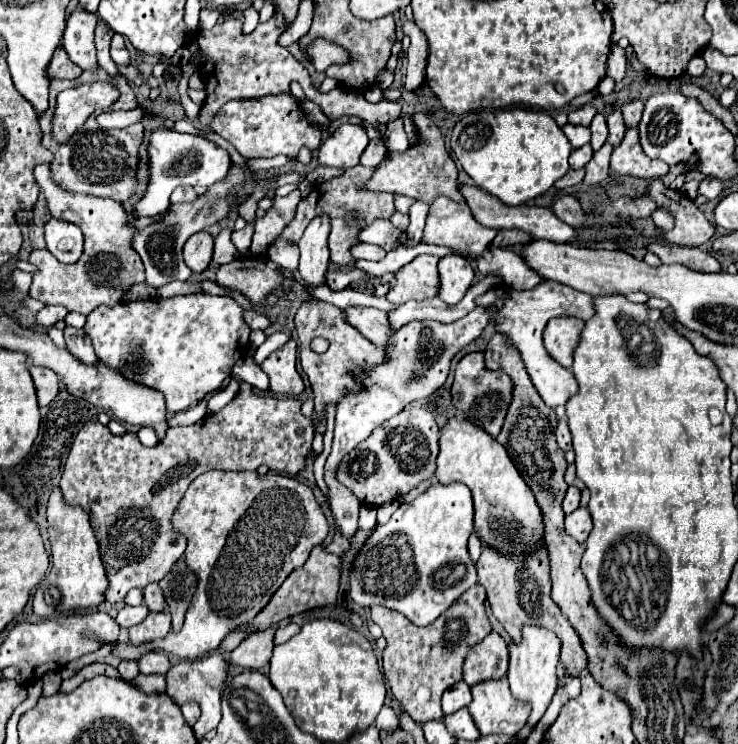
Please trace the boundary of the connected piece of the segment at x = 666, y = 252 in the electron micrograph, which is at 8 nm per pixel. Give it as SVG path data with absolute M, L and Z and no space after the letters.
M653 242L647 246L647 250L657 254L663 264L683 264L699 272L719 272L721 270L721 264L717 262L717 258L713 258L709 252L703 252L699 248Z

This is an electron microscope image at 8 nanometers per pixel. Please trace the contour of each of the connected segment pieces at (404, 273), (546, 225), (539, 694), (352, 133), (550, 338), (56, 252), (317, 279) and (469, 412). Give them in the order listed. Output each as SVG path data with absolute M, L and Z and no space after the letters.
M417 256L395 274L395 286L387 292L387 300L401 306L409 300L425 300L437 296L439 272L437 256Z
M459 184L459 190L467 202L467 206L471 208L473 212L473 218L487 226L487 228L495 228L495 230L501 230L501 228L517 228L517 230L523 230L523 232L529 232L535 240L551 240L551 242L569 242L575 238L575 230L569 226L569 224L563 224L549 208L543 208L543 206L507 206L499 200L495 200L495 196L483 192L481 188L477 186L467 186L467 184Z
M525 624L521 628L521 642L509 642L507 680L511 684L513 696L521 702L531 704L531 716L527 722L529 726L535 726L541 720L541 716L545 714L545 710L551 704L551 698L559 686L559 682L557 682L559 650L561 650L561 640L555 636L555 632L533 626L533 624Z
M343 124L339 126L319 148L319 164L331 168L353 168L359 164L369 138L363 126Z
M553 318L545 328L545 348L553 360L563 368L571 368L573 350L583 330L583 320L579 318Z
M51 218L45 224L47 250L63 264L75 264L83 254L83 234L75 224Z
M317 216L311 220L311 224L305 228L299 250L301 250L301 262L299 272L309 284L323 284L325 272L329 268L329 248L327 248L327 236L331 232L331 222L327 216Z
M473 352L459 360L451 394L453 394L453 404L457 412L461 412L467 420L471 420L473 424L479 424L483 430L487 430L491 436L497 438L497 434L501 432L507 408L511 404L511 388L513 388L511 378L505 372L487 370L483 362L483 352Z

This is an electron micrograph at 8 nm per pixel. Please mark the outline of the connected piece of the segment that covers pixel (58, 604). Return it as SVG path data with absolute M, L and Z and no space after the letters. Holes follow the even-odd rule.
M55 488L47 504L47 522L49 522L49 540L51 540L51 570L45 576L47 582L43 582L37 588L37 594L33 600L35 614L53 616L53 614L79 610L79 608L91 608L91 606L101 604L103 592L107 588L107 578L105 578L97 540L93 536L87 512L83 512L83 508L79 506L67 504L63 500L61 490ZM49 586L55 586L59 594L55 596L47 594Z

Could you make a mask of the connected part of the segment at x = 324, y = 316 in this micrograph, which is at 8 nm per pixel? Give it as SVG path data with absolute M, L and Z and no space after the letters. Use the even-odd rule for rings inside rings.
M315 298L303 300L301 308L295 314L295 326L297 326L297 334L299 334L299 348L301 348L301 366L303 372L309 376L309 382L313 386L313 394L315 394L315 410L325 414L325 406L337 404L339 396L355 390L355 380L351 376L355 366L375 366L383 362L383 352L371 344L365 336L359 334L359 330L355 330L351 324L347 324L347 320L343 318L341 310L335 308L329 302L321 302ZM315 338L327 338L329 340L329 350L325 354L315 354L309 350L309 342Z

